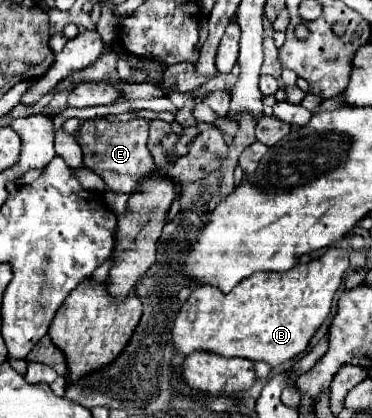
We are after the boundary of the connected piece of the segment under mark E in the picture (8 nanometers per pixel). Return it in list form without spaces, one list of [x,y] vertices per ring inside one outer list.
[[[107,118],[85,120],[79,130],[79,144],[85,152],[85,166],[103,178],[109,188],[117,188],[117,192],[131,194],[145,176],[155,170],[155,162],[147,150],[147,120],[127,120],[127,122],[111,122]]]

